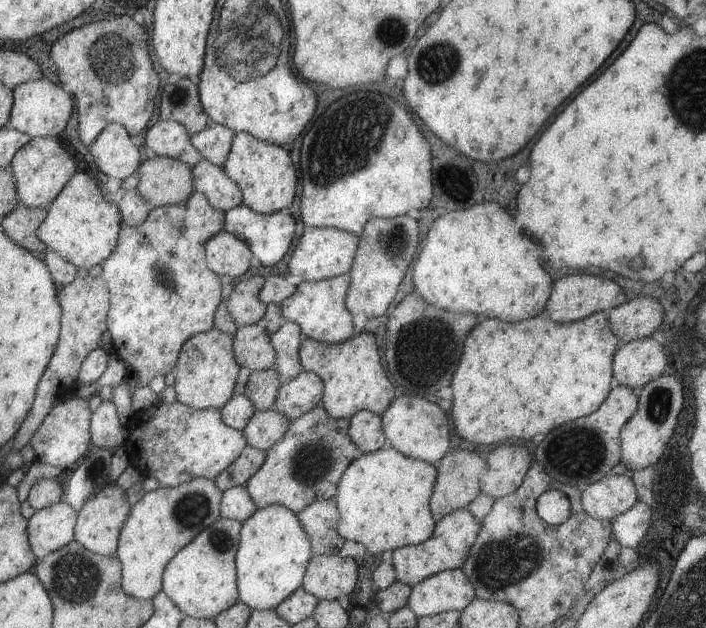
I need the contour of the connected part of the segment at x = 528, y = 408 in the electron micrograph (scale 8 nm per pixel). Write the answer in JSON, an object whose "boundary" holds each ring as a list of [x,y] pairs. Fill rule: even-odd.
{"boundary":[[[593,313],[575,322],[559,324],[541,316],[517,324],[505,324],[498,318],[479,318],[478,322],[466,334],[461,362],[450,384],[453,398],[446,404],[456,434],[463,440],[489,446],[498,440],[521,443],[536,438],[538,434],[542,437],[567,421],[591,414],[607,398],[613,378],[611,367],[617,337],[611,332],[604,313]]]}

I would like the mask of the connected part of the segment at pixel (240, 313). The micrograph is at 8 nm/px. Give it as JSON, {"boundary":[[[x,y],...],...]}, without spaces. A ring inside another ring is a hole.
{"boundary":[[[261,276],[241,280],[225,298],[227,312],[237,327],[256,323],[263,316],[266,304],[258,299],[258,292],[264,280]]]}

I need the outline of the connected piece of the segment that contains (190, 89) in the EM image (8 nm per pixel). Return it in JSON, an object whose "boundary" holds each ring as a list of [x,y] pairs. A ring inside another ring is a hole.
{"boundary":[[[187,78],[163,86],[159,112],[159,118],[178,122],[189,135],[202,131],[210,123],[199,102],[198,86]]]}

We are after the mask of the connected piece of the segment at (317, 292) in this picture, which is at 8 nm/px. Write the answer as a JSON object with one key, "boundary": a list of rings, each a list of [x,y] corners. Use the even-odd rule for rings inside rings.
{"boundary":[[[349,273],[320,281],[301,281],[295,292],[278,305],[282,317],[299,326],[301,334],[320,343],[337,344],[354,334],[351,330],[352,314],[345,308],[344,298],[349,286]]]}

